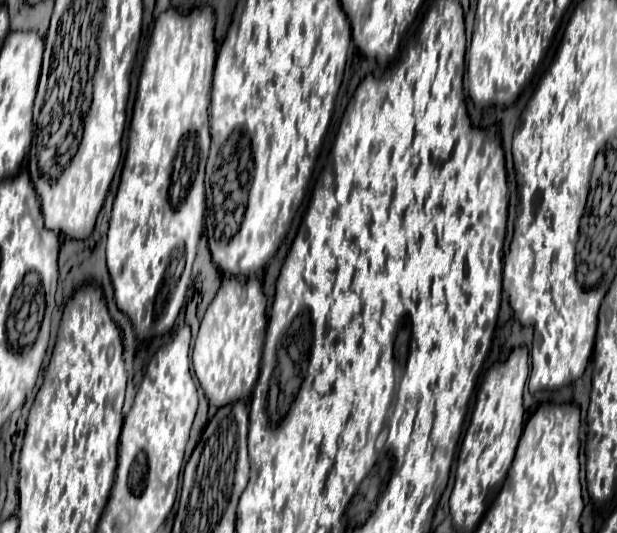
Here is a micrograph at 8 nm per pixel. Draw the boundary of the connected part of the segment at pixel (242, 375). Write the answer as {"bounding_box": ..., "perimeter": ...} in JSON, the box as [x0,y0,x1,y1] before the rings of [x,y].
{"bounding_box":[192,278,266,408],"perimeter":[[[224,278],[214,300],[204,312],[196,344],[192,350],[192,366],[196,378],[208,396],[212,408],[246,400],[258,380],[260,358],[266,334],[266,296],[258,278],[240,280]]]}

